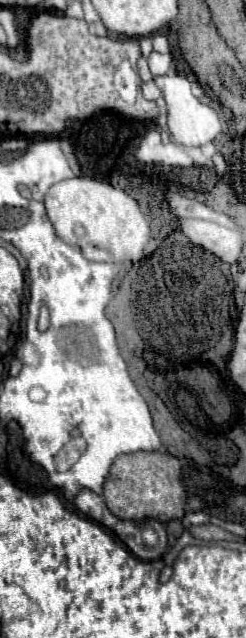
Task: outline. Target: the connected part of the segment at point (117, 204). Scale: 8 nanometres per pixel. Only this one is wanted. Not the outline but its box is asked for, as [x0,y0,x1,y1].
[43,177,149,263]

